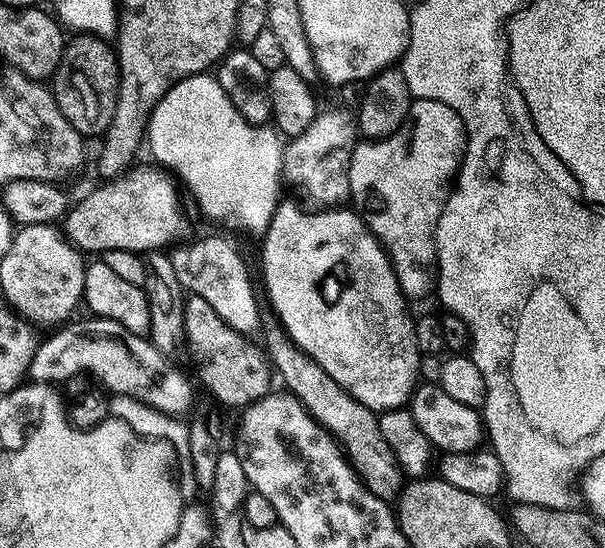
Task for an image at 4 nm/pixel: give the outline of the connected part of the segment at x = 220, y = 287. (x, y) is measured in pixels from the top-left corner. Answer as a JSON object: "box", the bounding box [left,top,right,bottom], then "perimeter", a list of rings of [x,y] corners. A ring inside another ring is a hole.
{"box":[169,236,264,334],"perimeter":[[[206,236],[203,240],[194,240],[183,248],[177,248],[169,253],[169,258],[182,288],[190,296],[204,298],[204,302],[208,302],[208,306],[212,306],[212,310],[216,310],[216,314],[238,332],[254,334],[257,328],[259,331],[264,316],[258,313],[254,284],[241,254],[222,236]]]}

